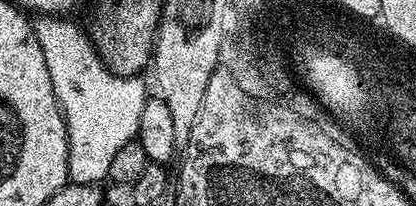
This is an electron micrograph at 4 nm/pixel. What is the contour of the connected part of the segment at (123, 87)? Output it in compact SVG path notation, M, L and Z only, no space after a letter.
M41 16L35 29L57 103L65 115L69 136L69 182L75 186L95 186L109 176L111 160L119 156L123 144L134 141L147 97L140 77L121 78L106 69L94 49L90 35L83 34L61 16Z

